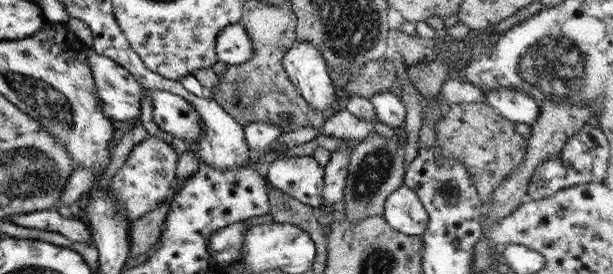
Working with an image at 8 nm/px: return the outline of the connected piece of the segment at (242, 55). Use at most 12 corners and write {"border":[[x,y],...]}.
{"border":[[241,23],[222,28],[214,42],[218,62],[240,64],[252,56]]}

